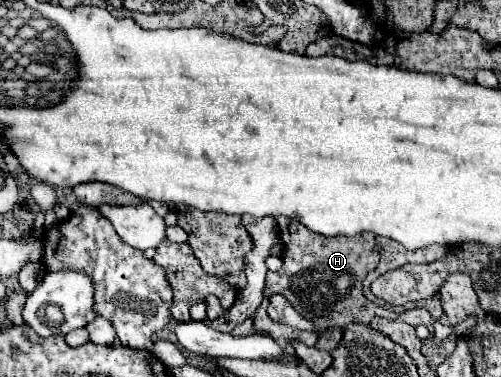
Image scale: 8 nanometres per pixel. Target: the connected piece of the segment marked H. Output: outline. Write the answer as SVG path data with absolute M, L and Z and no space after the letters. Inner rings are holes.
M282 218L282 220L284 222L280 222L280 238L286 244L286 252L282 256L284 266L282 266L280 272L268 272L266 274L264 300L254 314L254 326L258 330L268 332L274 340L278 340L278 344L282 344L282 348L286 348L286 360L296 358L294 350L290 346L290 340L300 340L306 346L314 346L320 330L328 330L332 326L344 328L352 322L370 324L370 320L374 316L404 320L412 326L424 324L424 326L432 328L434 318L424 308L406 310L402 314L390 314L386 308L376 306L374 302L370 302L362 294L362 280L366 278L368 272L372 272L378 266L378 260L380 260L372 232L362 232L362 234L356 234L356 236L342 236L340 234L340 236L328 238L328 236L310 232L298 220L286 220L286 218ZM274 292L284 294L288 298L288 302L316 302L316 330L312 330L312 332L294 330L292 326L282 326L282 324L276 324L274 320L270 320L268 314L266 314L266 304L268 304L268 296L274 294Z

